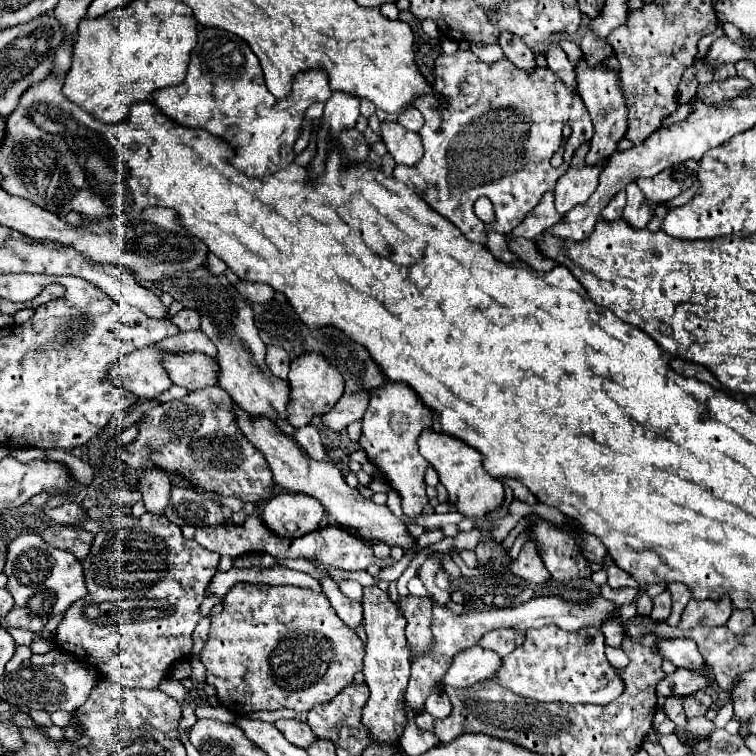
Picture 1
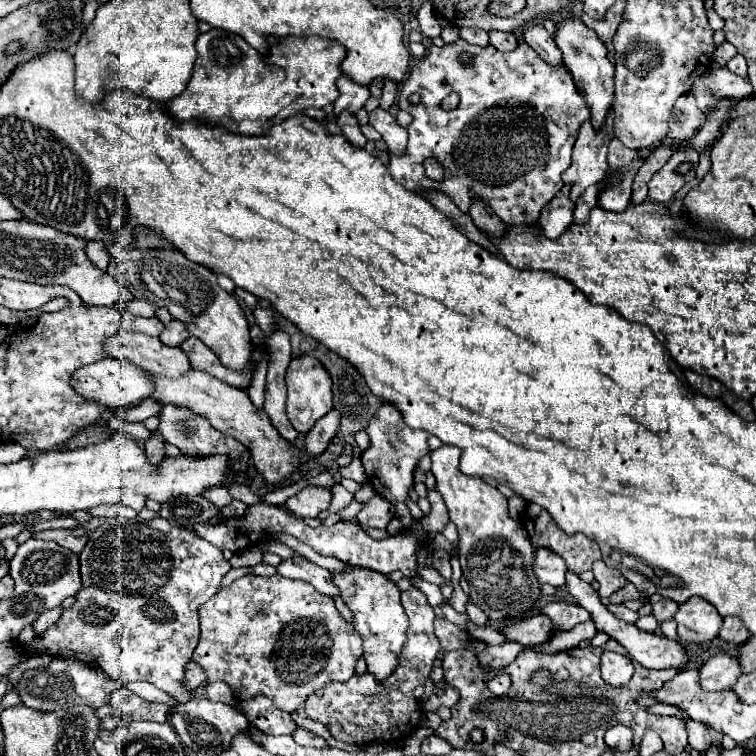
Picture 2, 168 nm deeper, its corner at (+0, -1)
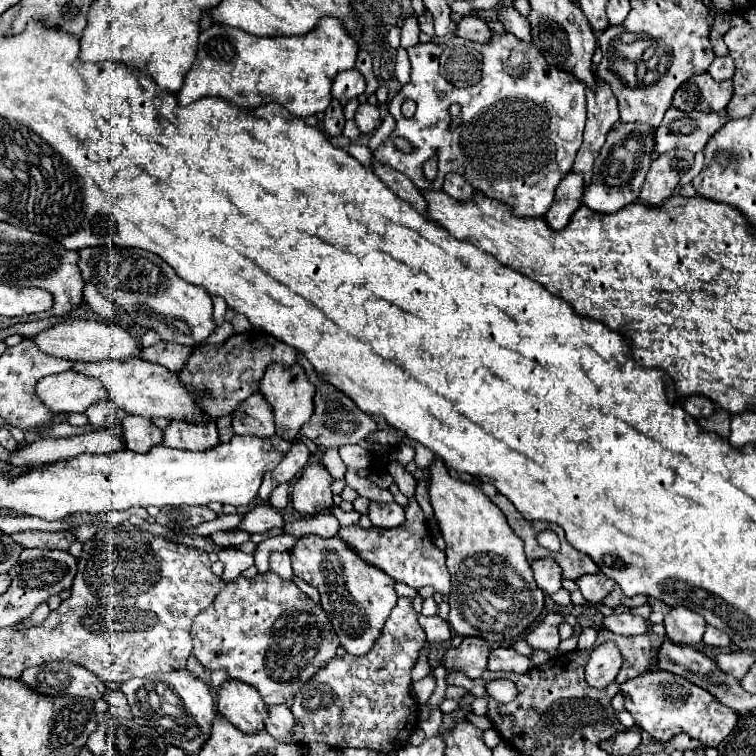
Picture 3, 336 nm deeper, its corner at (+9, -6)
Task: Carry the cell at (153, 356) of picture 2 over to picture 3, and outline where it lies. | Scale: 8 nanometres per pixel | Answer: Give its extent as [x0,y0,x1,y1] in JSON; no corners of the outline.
[36,321,142,361]

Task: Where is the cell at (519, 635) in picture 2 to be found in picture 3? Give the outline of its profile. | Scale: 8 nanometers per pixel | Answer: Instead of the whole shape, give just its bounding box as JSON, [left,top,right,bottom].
[526,613,562,657]

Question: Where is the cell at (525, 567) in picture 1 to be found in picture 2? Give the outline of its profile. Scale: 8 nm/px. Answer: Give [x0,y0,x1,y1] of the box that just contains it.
[535,550,567,586]

